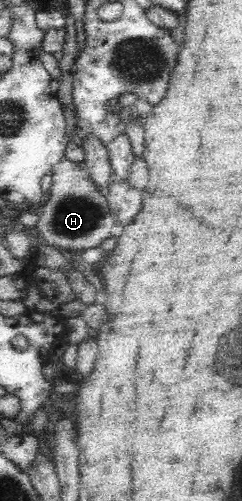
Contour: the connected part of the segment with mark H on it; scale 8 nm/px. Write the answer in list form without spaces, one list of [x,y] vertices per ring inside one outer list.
[[[65,156],[52,167],[51,177],[53,185],[49,190],[49,199],[39,209],[39,221],[36,225],[43,241],[64,252],[97,248],[111,235],[111,229],[117,224],[116,218],[110,212],[106,194],[90,179],[84,163],[71,161]]]

